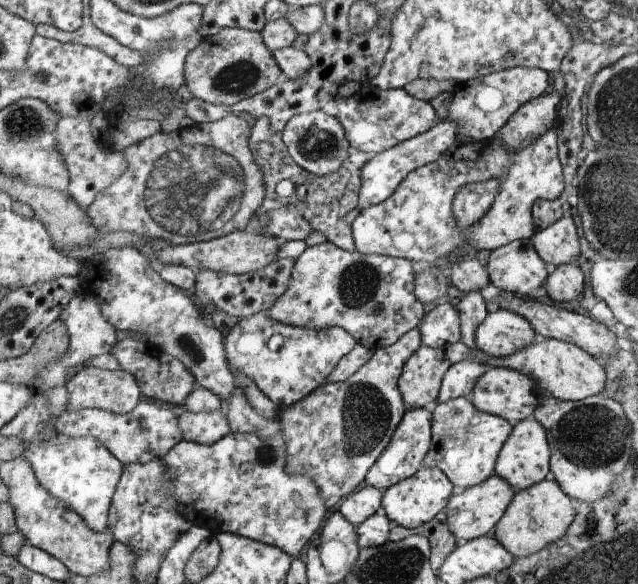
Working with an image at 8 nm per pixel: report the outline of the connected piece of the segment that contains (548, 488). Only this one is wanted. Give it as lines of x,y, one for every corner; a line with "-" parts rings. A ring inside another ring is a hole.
552,477
526,490
520,490
507,508
502,521
495,527
498,540
516,557
527,557
543,551
559,541
577,517
577,502
563,491

